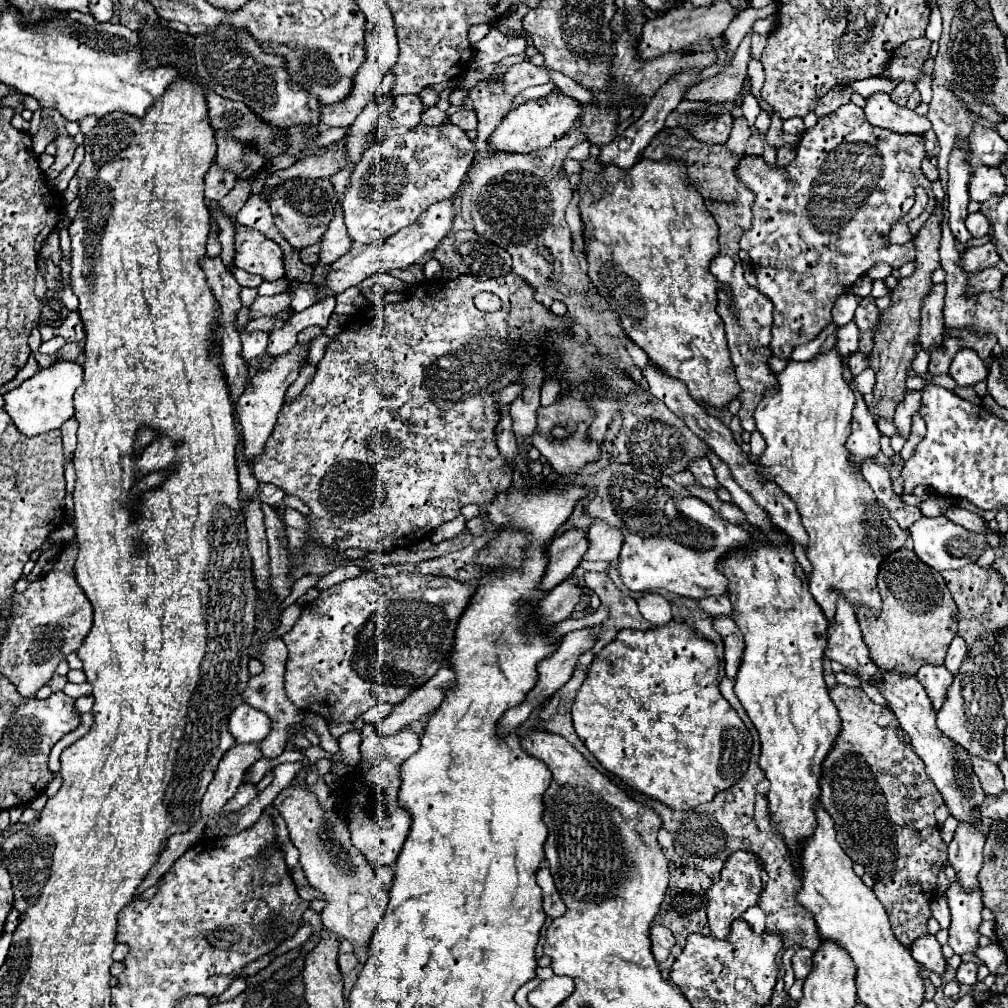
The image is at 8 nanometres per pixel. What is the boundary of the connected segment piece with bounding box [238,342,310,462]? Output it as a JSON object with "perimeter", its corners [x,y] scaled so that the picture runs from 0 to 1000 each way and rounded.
{"perimeter":[[[294,339],[294,343],[290,347],[272,355],[270,365],[256,367],[252,373],[248,373],[250,385],[244,385],[244,389],[236,397],[236,417],[240,421],[240,431],[242,431],[242,452],[248,458],[252,458],[260,450],[262,438],[270,431],[270,425],[274,421],[274,413],[282,401],[282,391],[284,391],[286,383],[296,375],[300,361],[306,357],[306,349],[308,349],[308,339],[306,341]]]}

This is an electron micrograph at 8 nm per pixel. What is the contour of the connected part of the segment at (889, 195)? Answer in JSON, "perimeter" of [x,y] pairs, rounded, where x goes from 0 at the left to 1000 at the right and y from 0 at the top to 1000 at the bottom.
{"perimeter":[[[843,101],[829,111],[812,117],[812,123],[794,135],[790,159],[786,163],[778,167],[764,167],[752,155],[736,157],[732,177],[750,192],[750,200],[746,204],[746,226],[734,236],[734,246],[742,250],[744,258],[748,260],[746,266],[752,276],[752,288],[768,302],[764,345],[770,355],[782,357],[790,343],[808,337],[825,319],[823,308],[829,296],[841,290],[845,282],[861,270],[861,266],[871,260],[893,266],[895,262],[909,258],[905,238],[889,244],[883,242],[881,232],[885,222],[905,206],[909,185],[915,185],[923,198],[919,208],[901,222],[903,232],[913,230],[917,218],[921,218],[921,214],[927,210],[925,181],[919,179],[913,169],[917,155],[919,149],[915,135],[889,133],[869,127],[859,119],[857,109]]]}

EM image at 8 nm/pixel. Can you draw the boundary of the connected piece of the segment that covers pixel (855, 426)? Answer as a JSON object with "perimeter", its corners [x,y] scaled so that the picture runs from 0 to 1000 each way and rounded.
{"perimeter":[[[839,357],[835,361],[837,361],[837,377],[841,377],[841,383],[845,383],[845,389],[849,393],[849,401],[845,407],[845,429],[839,442],[845,448],[845,460],[853,462],[855,456],[867,454],[873,448],[873,427],[869,423],[869,417],[863,413],[861,403],[855,397],[855,391],[847,383],[847,373]]]}

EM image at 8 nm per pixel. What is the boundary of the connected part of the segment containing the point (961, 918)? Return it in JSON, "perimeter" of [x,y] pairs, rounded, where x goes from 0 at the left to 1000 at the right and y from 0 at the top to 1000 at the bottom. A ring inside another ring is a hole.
{"perimeter":[[[946,875],[940,885],[940,899],[944,905],[942,917],[942,940],[946,946],[966,946],[970,940],[970,919],[974,915],[974,885],[956,885],[950,875]]]}

